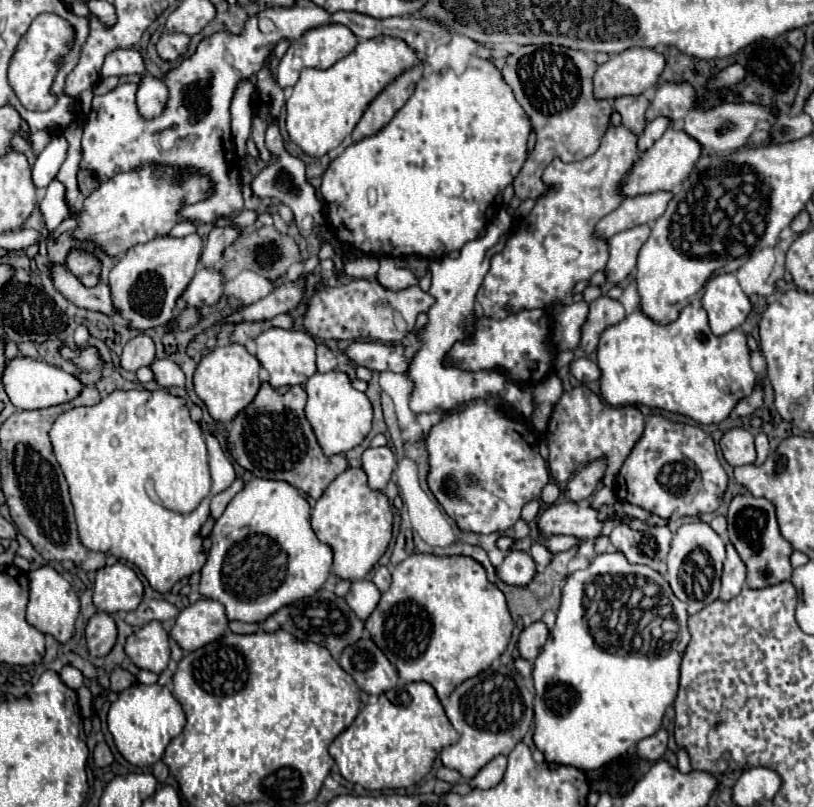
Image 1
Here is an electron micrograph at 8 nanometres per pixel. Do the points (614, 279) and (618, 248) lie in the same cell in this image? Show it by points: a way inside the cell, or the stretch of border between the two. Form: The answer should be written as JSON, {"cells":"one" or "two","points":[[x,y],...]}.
{"cells":"one","points":[[619,264]]}

